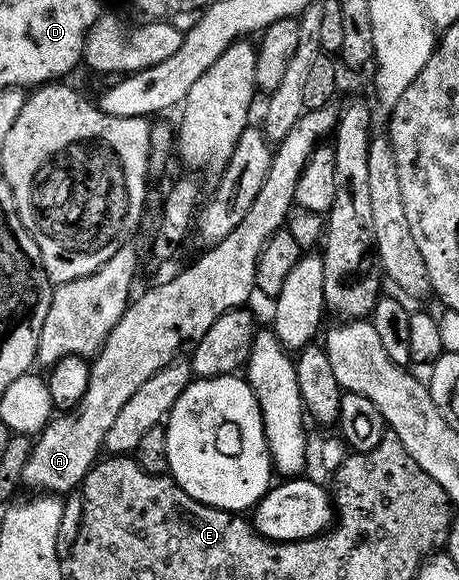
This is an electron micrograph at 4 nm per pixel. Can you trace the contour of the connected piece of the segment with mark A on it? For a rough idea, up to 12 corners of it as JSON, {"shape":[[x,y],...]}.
{"shape":[[305,110],[246,216],[135,295],[22,482],[57,496],[96,465],[122,404],[256,290],[294,184],[335,131]]}

